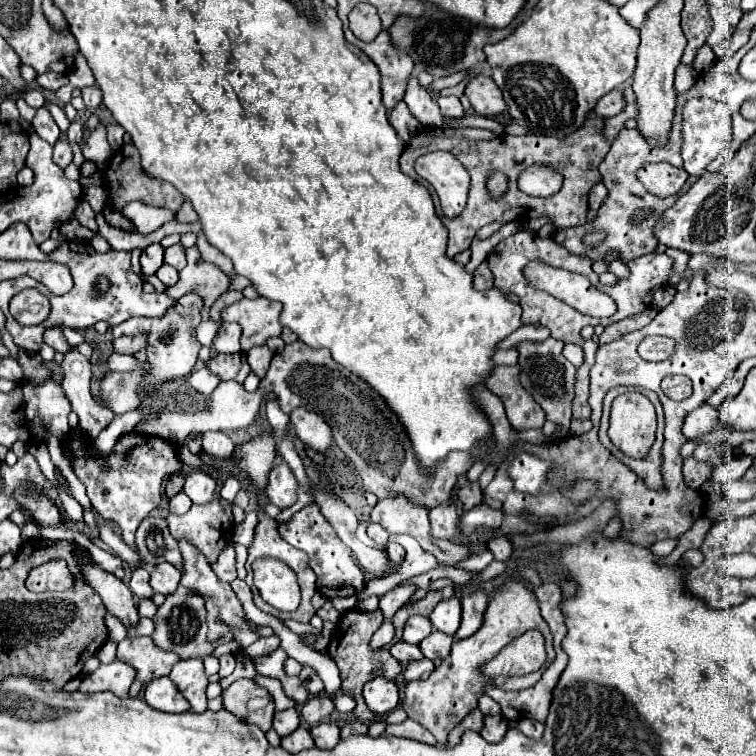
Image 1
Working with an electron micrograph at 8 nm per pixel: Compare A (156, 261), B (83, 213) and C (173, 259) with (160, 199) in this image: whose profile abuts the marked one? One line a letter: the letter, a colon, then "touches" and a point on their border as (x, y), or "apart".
A: apart
B: apart
C: apart

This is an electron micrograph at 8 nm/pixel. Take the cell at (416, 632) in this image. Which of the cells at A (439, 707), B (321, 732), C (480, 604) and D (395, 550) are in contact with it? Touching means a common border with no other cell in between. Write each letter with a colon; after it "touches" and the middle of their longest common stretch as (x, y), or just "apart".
A: apart
B: apart
C: apart
D: apart

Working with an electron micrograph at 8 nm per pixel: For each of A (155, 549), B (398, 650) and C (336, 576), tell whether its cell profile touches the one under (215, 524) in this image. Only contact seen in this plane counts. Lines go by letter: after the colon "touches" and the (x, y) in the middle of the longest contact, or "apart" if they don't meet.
A: touches (169, 531)
B: apart
C: apart

